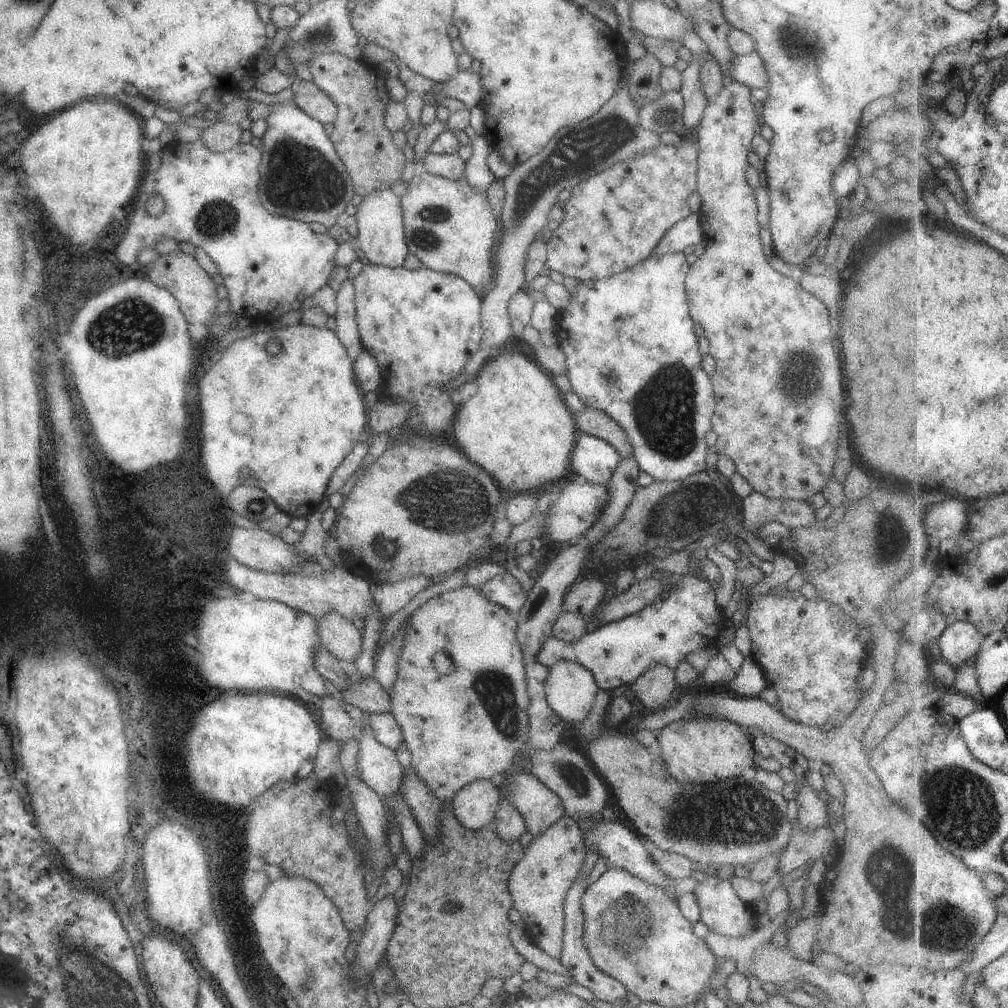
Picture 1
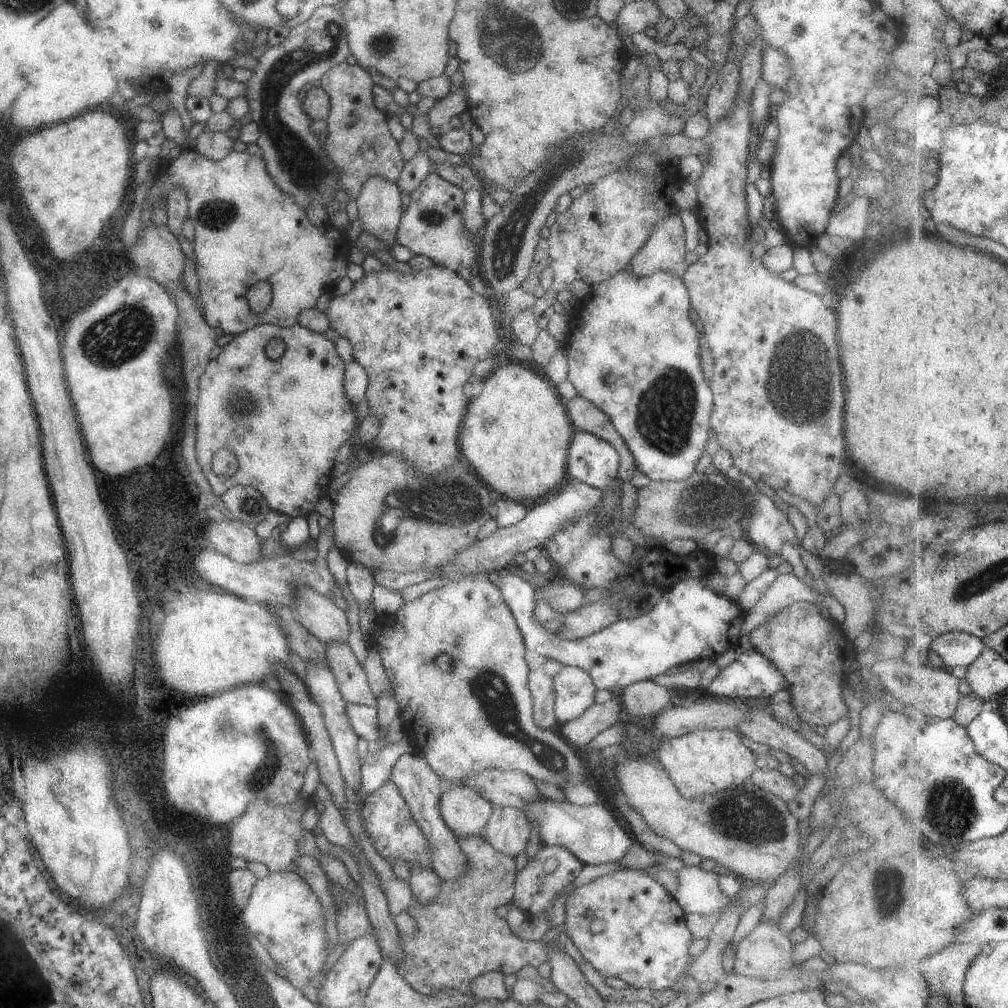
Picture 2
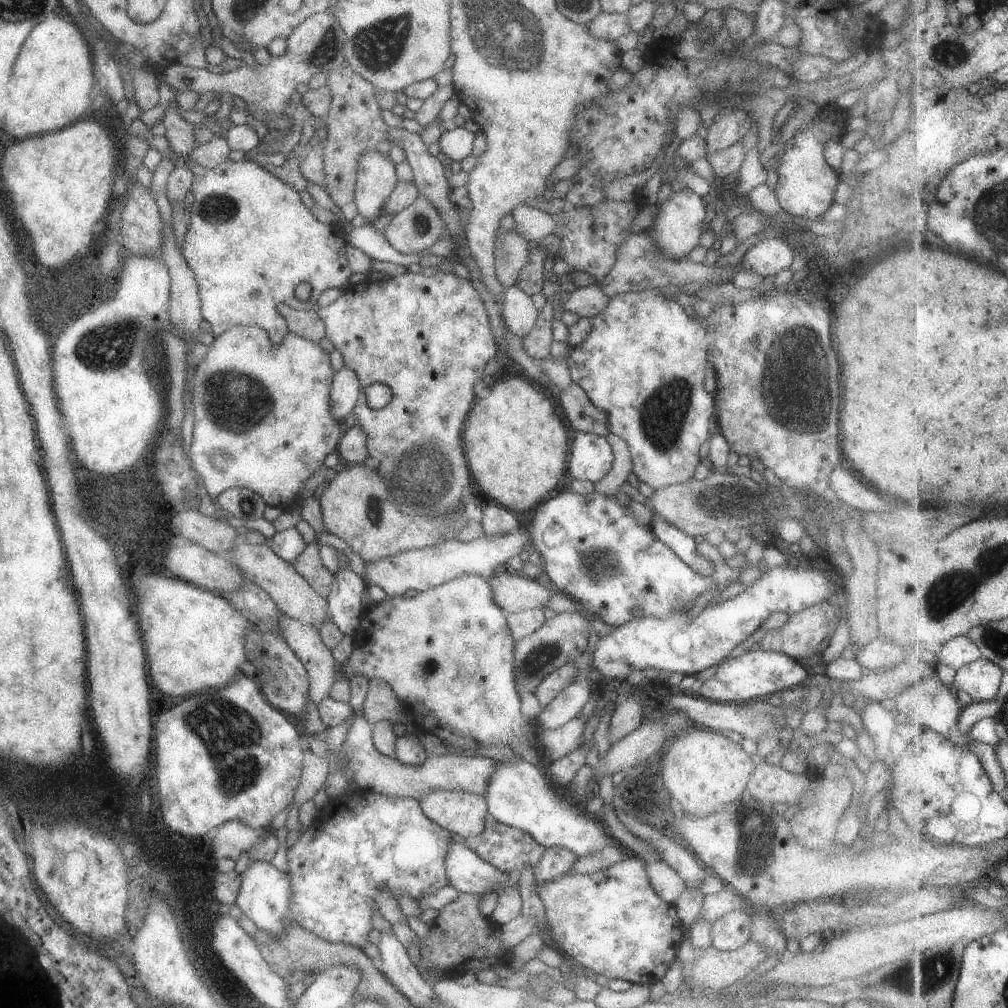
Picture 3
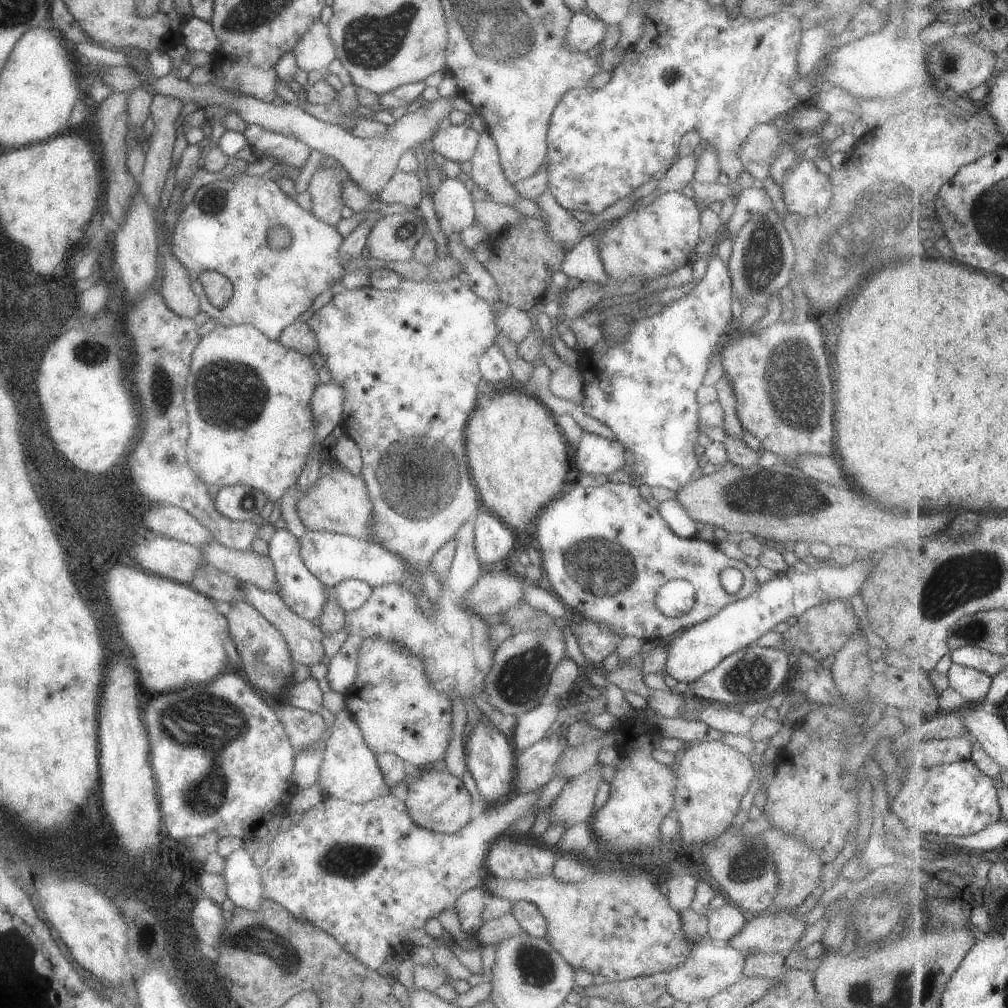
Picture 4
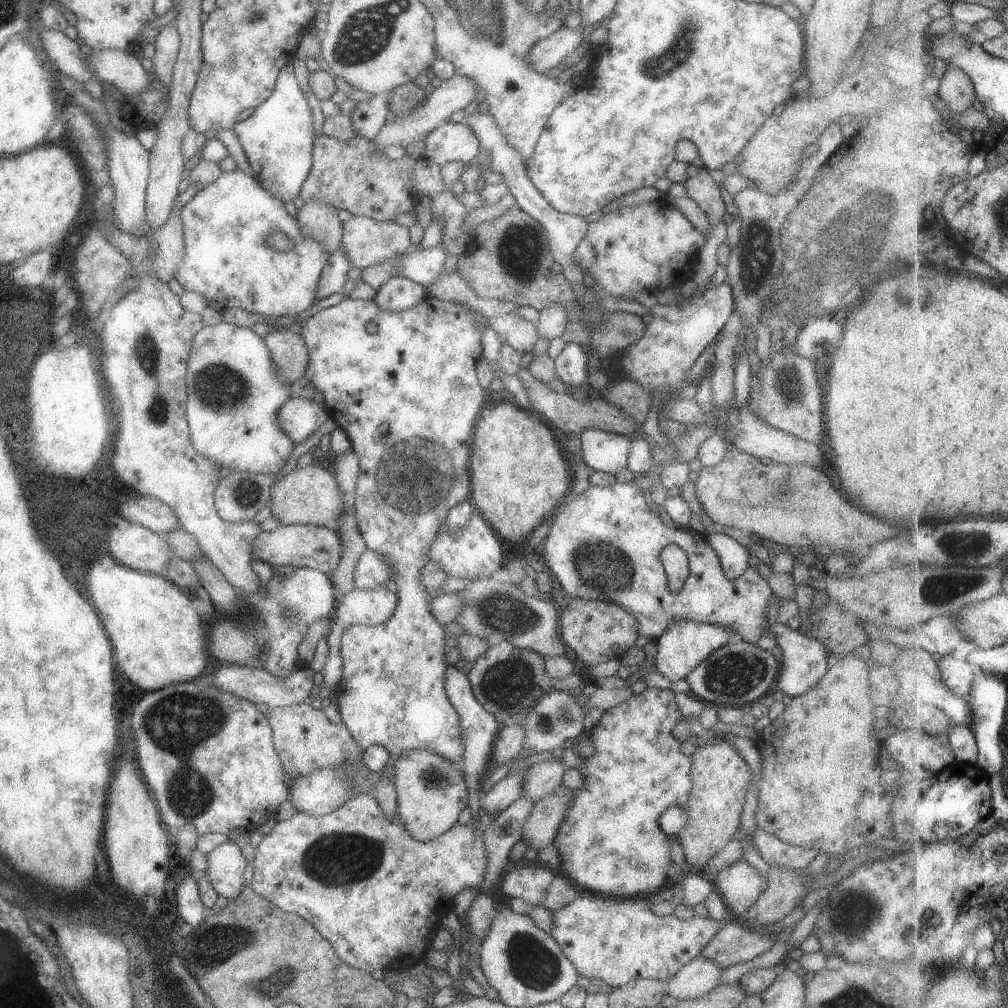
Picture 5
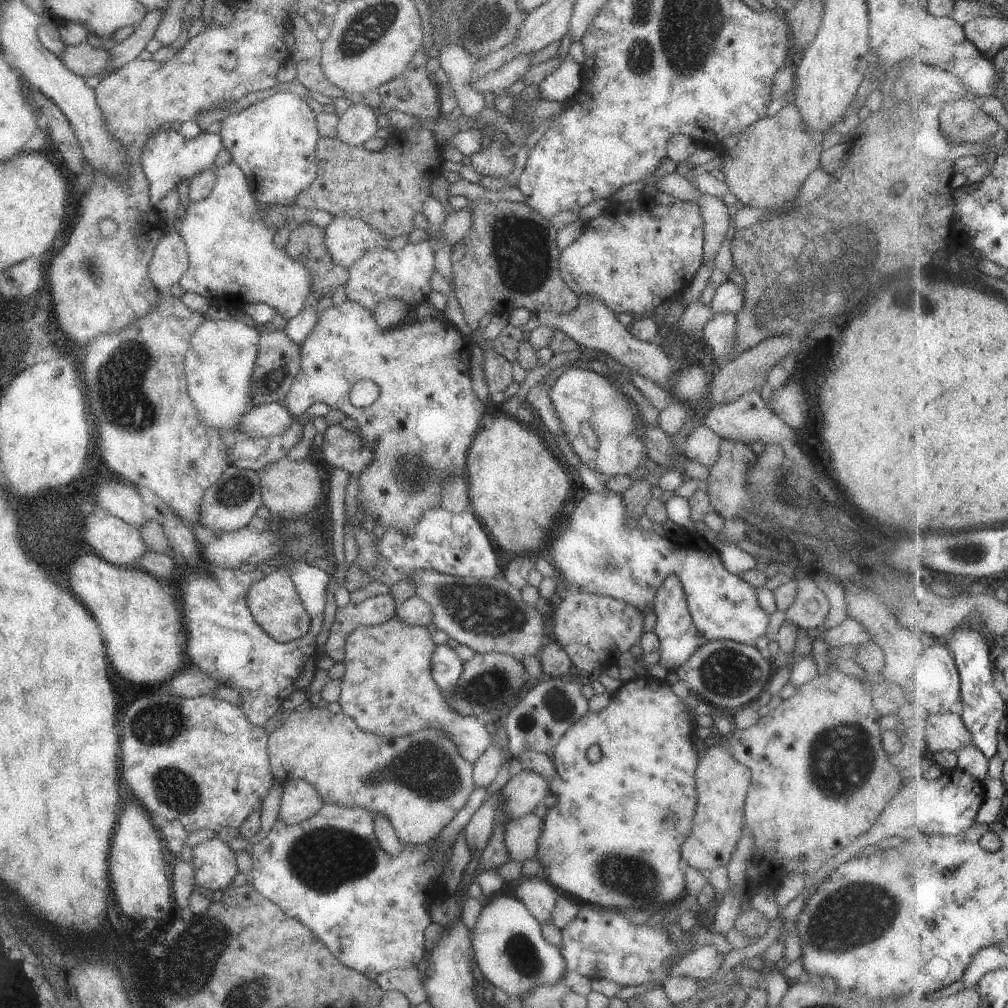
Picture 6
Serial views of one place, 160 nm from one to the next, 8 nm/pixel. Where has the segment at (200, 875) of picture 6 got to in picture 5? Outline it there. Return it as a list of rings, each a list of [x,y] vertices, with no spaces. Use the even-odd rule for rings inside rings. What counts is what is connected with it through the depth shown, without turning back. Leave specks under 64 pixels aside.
[[[225,841],[205,855],[207,868],[202,875],[209,881],[214,893],[226,899],[237,896],[243,887],[243,871],[246,860],[241,849],[231,841]]]

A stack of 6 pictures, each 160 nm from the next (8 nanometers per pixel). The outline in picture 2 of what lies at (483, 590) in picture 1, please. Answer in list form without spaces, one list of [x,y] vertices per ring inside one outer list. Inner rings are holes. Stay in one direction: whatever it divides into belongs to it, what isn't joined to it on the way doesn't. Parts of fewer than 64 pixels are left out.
[[[505,569],[499,570],[501,579],[492,583],[499,590],[509,613],[516,621],[524,649],[533,654],[555,660],[563,665],[572,665],[587,672],[596,691],[607,689],[620,693],[627,686],[645,678],[656,677],[677,664],[688,665],[708,654],[721,655],[734,648],[738,642],[739,626],[745,612],[735,601],[714,594],[701,577],[689,576],[669,587],[649,612],[636,618],[616,620],[606,628],[581,638],[561,638],[549,633],[531,618],[533,589]]]

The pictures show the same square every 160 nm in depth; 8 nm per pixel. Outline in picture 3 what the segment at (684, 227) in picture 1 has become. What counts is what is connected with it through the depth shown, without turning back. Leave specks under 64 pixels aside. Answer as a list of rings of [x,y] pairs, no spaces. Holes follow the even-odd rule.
[[[645,230],[637,234],[629,234],[626,236],[626,241],[616,248],[614,254],[614,263],[612,267],[606,272],[606,275],[595,282],[601,289],[601,292],[607,297],[612,297],[621,293],[628,293],[642,291],[643,289],[659,289],[664,286],[679,285],[684,286],[689,282],[707,282],[718,278],[721,283],[731,280],[732,272],[735,267],[729,265],[719,266],[715,268],[715,264],[703,266],[701,263],[694,263],[688,257],[680,258],[671,262],[664,261],[657,254],[654,249],[654,244],[650,236],[646,234]]]

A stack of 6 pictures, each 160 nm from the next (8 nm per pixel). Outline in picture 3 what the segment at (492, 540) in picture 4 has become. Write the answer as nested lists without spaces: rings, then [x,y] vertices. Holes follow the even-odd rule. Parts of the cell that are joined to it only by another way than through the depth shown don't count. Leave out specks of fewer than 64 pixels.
[[[484,501],[481,511],[480,527],[485,535],[501,535],[519,528],[517,513],[495,502]]]

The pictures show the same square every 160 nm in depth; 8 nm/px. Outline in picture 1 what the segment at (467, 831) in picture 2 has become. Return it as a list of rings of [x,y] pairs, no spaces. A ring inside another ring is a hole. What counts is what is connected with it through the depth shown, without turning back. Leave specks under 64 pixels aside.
[[[476,779],[453,794],[449,804],[459,824],[474,831],[492,823],[499,800],[501,792],[495,779]]]

